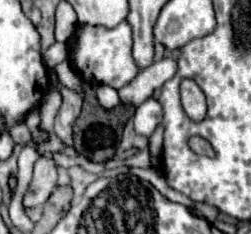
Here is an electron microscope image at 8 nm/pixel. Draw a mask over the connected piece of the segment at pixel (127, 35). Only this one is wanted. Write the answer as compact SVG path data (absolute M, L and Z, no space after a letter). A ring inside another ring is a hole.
M122 22L112 30L102 28L102 26L80 26L76 30L72 62L84 80L108 84L108 86L120 90L122 86L132 82L140 72L140 68L134 64L134 58L132 58L132 28L130 28L130 24Z

